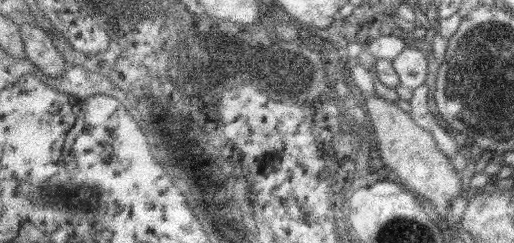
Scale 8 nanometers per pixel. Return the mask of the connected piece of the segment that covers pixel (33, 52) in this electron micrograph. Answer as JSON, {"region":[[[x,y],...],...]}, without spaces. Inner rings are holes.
{"region":[[[17,25],[26,61],[33,64],[43,75],[57,78],[64,72],[66,64],[62,55],[47,34],[36,25]]]}

